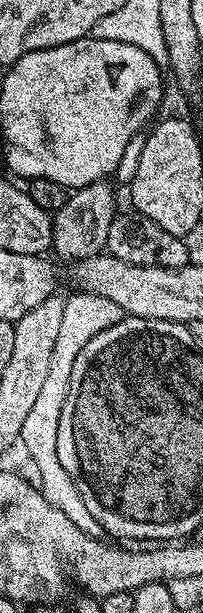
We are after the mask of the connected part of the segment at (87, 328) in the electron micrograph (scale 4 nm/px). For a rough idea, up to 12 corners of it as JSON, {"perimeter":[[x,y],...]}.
{"perimeter":[[64,300],[50,371],[22,426],[50,506],[105,535],[58,462],[58,418],[82,346],[124,319],[118,302]]}

